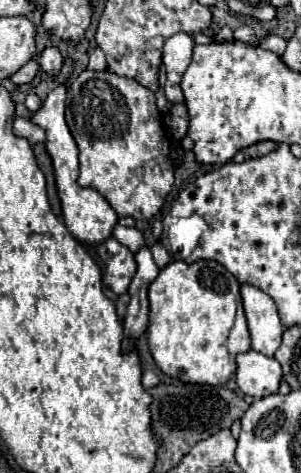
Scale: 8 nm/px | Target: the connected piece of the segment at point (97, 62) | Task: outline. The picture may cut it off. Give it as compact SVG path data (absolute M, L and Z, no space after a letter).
M95 48L89 56L89 68L91 70L107 70L107 60L105 60L105 54L101 48Z

